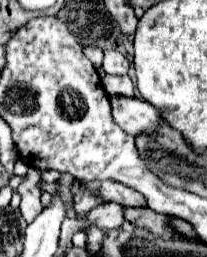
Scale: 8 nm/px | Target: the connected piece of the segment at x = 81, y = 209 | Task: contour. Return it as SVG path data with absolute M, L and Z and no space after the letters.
M76 180L76 184L72 184L72 196L76 196L74 210L76 210L76 214L78 214L80 218L86 218L88 212L90 212L94 206L104 204L104 202L100 200L100 196L88 192L80 180Z

